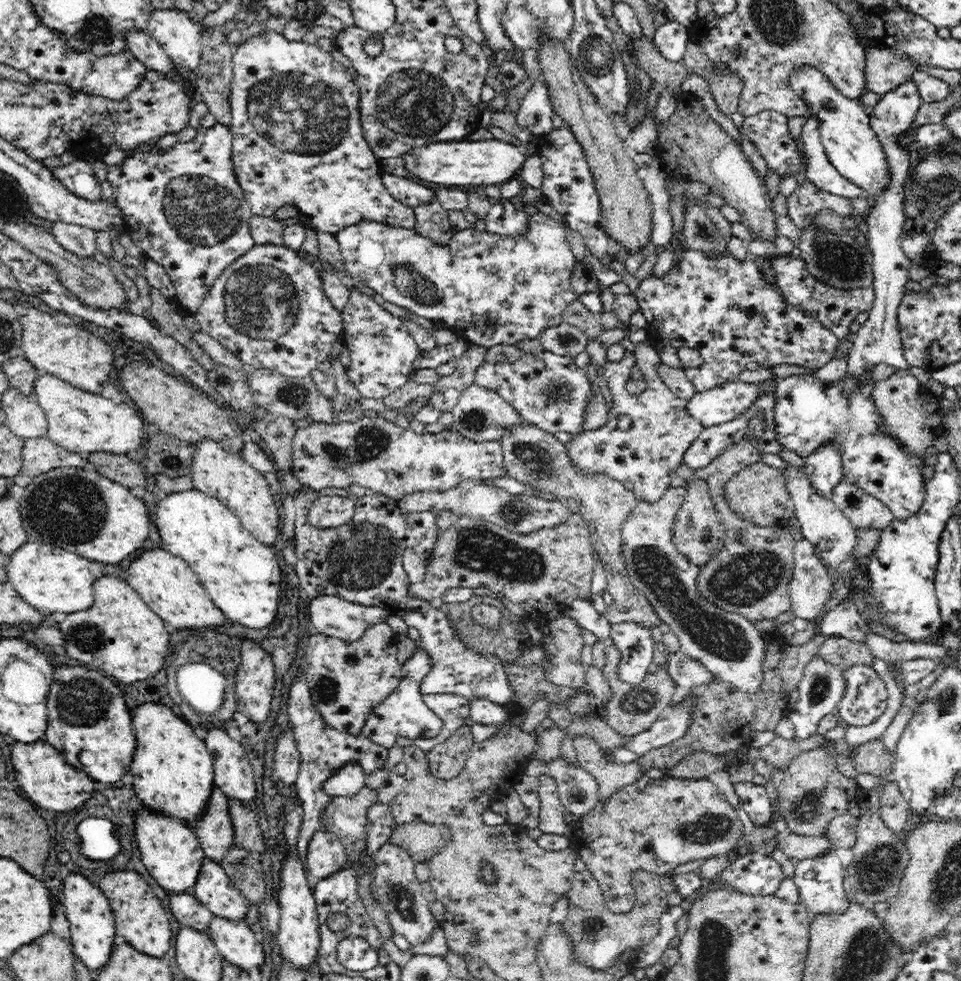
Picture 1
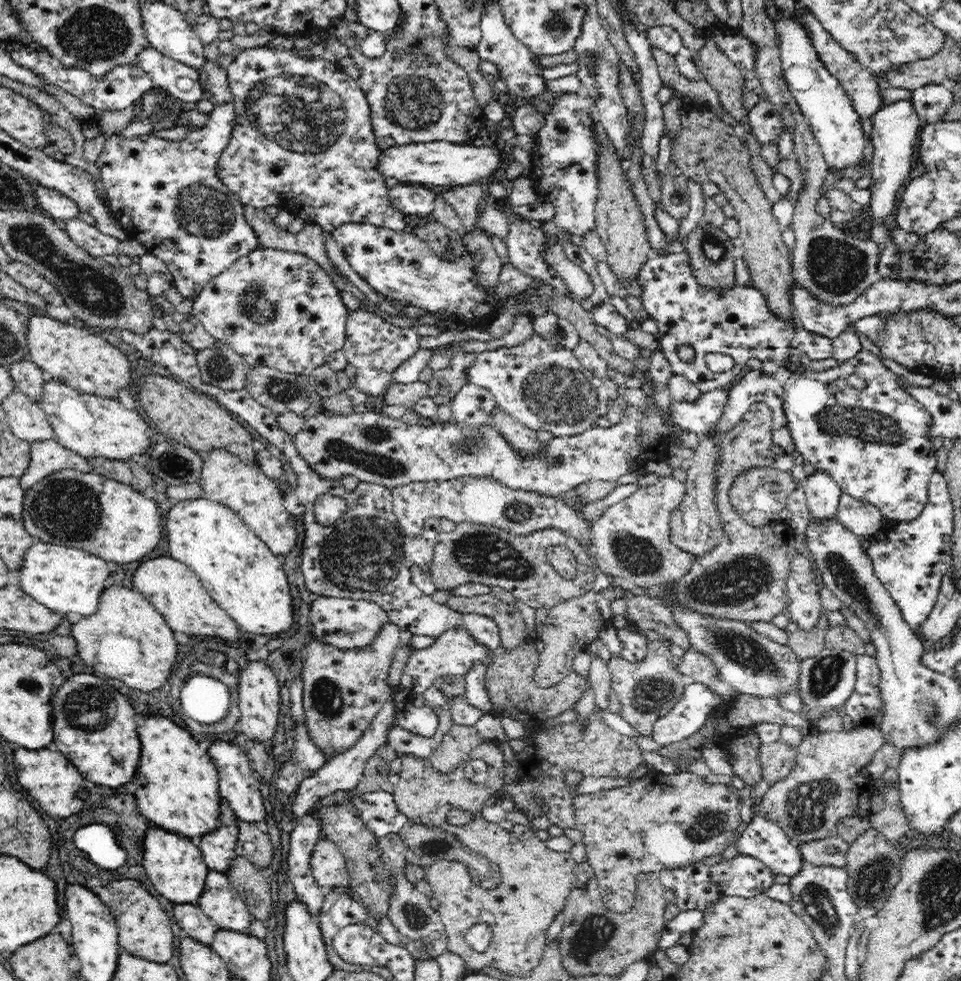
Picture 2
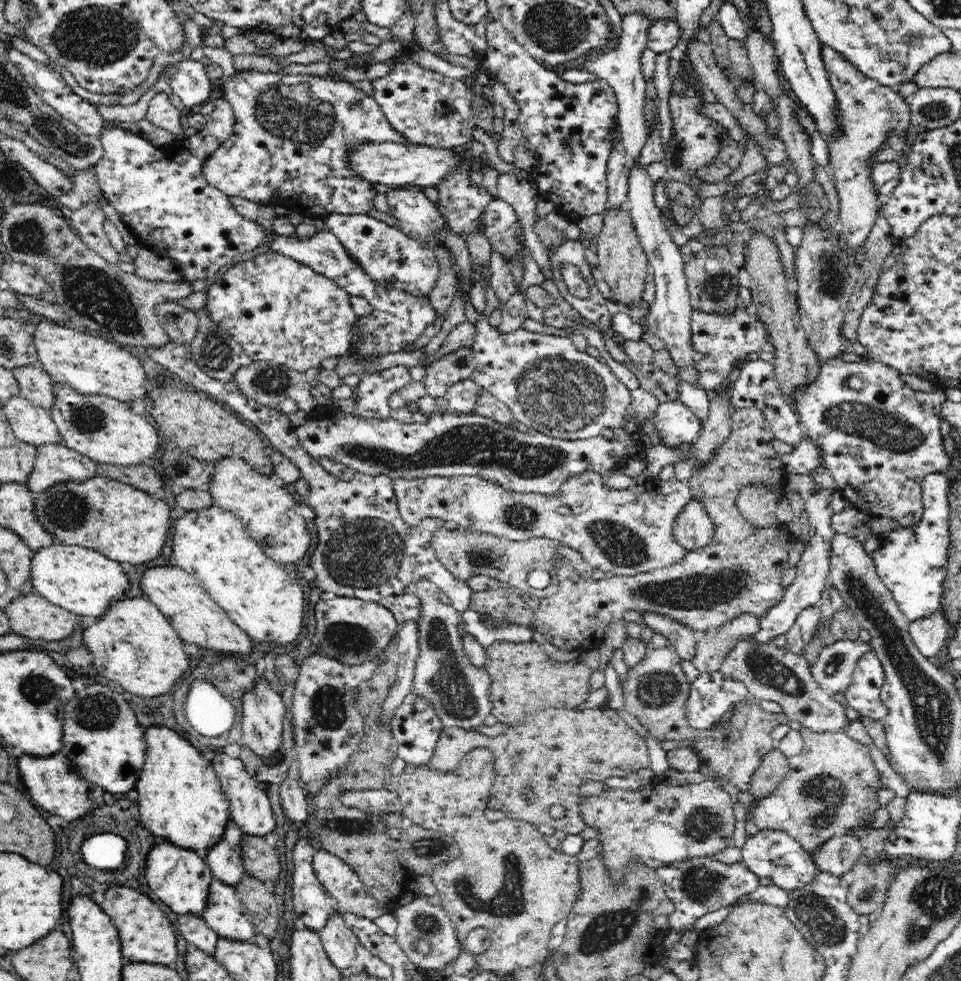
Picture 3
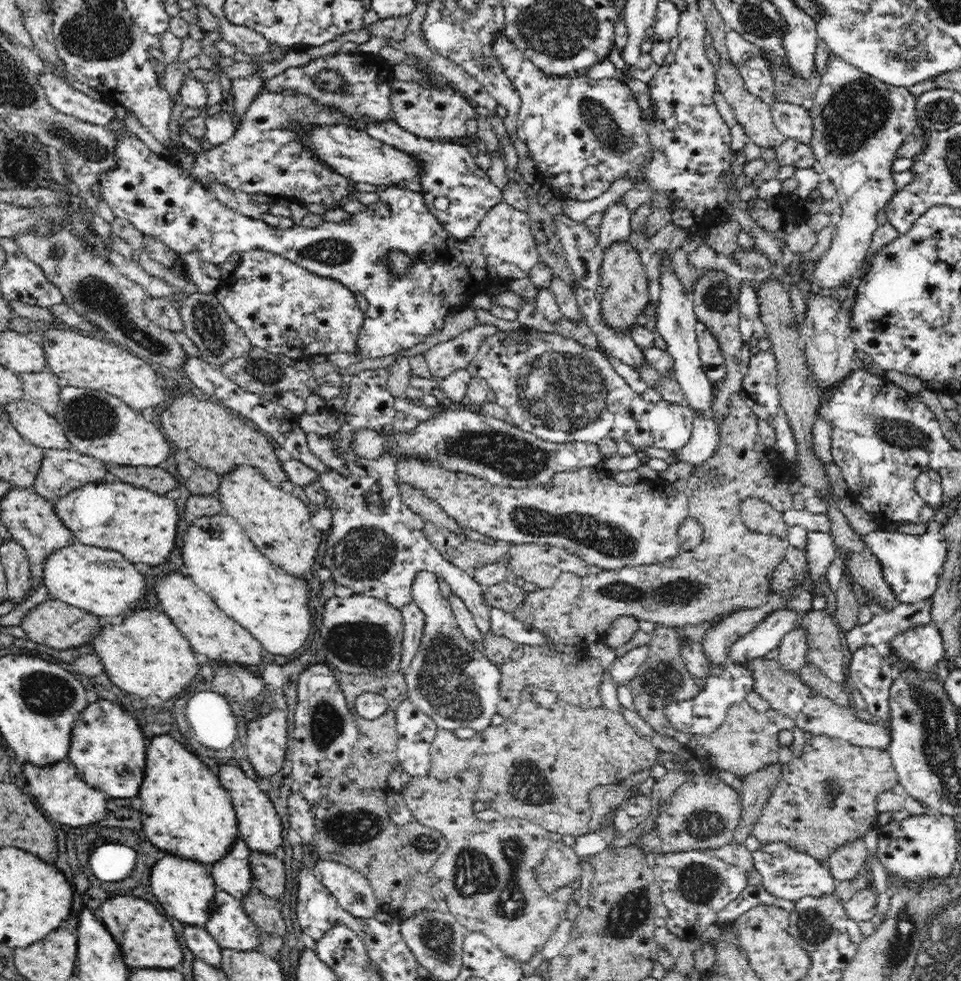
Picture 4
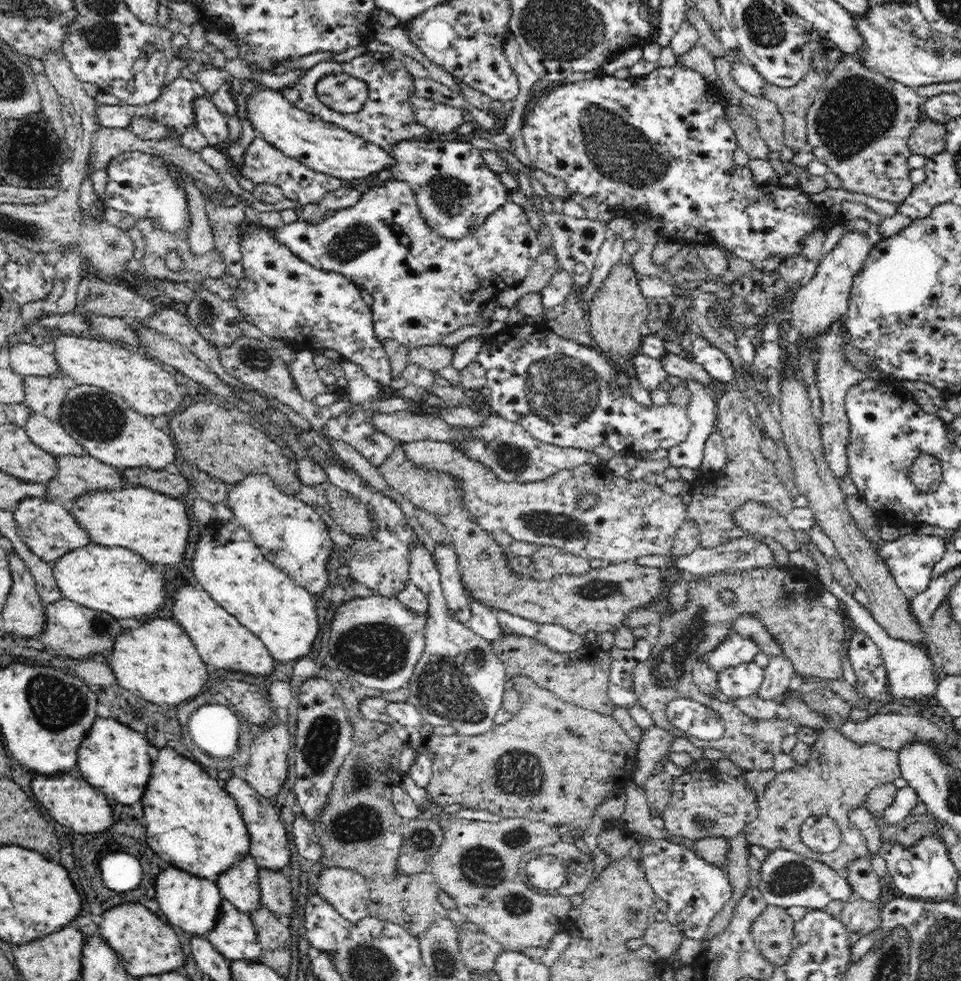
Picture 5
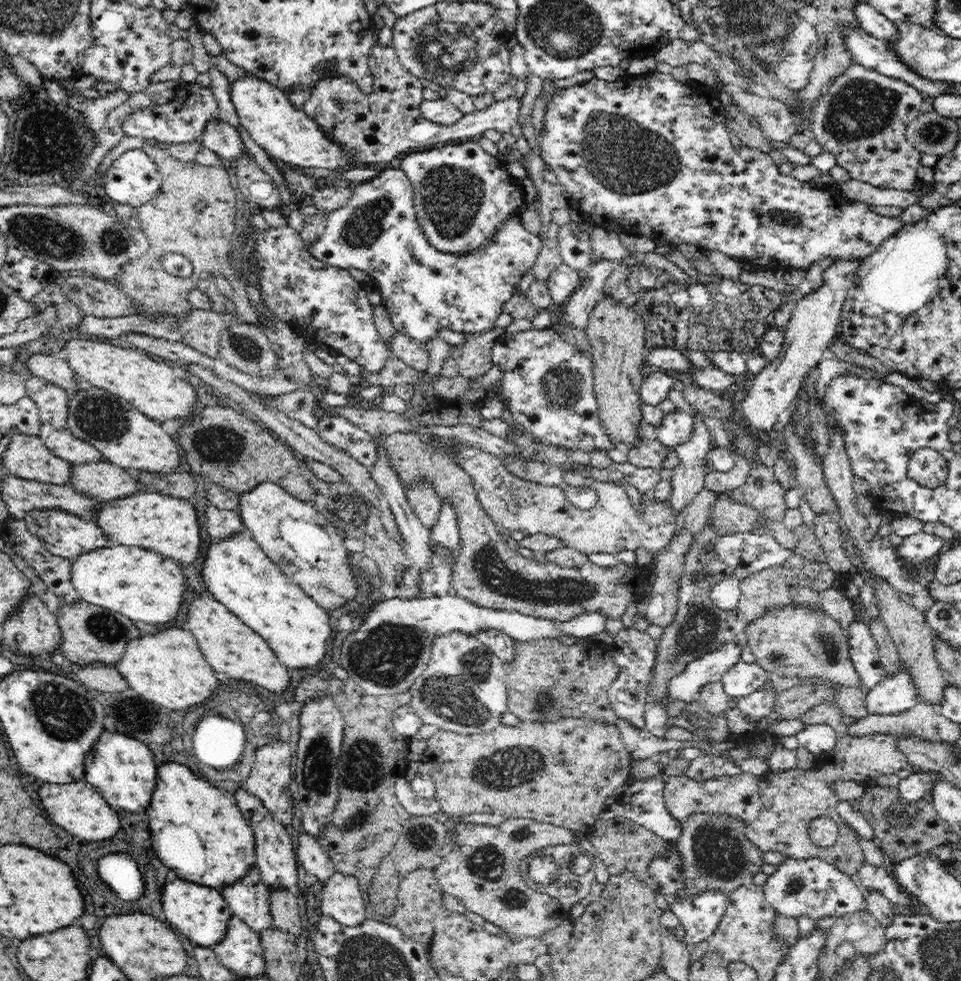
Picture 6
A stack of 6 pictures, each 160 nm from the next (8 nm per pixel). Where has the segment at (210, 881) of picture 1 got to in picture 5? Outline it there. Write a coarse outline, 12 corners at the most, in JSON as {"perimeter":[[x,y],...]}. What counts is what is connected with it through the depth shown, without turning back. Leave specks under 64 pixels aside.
{"perimeter":[[223,900],[204,938],[229,962],[263,955],[251,917]]}

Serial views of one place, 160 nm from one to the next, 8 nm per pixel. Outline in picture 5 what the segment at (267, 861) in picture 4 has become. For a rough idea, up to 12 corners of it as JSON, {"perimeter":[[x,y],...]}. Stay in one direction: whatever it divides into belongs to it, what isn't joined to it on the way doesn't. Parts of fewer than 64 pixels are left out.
{"perimeter":[[260,871],[261,902],[286,923],[294,912],[290,879]]}

